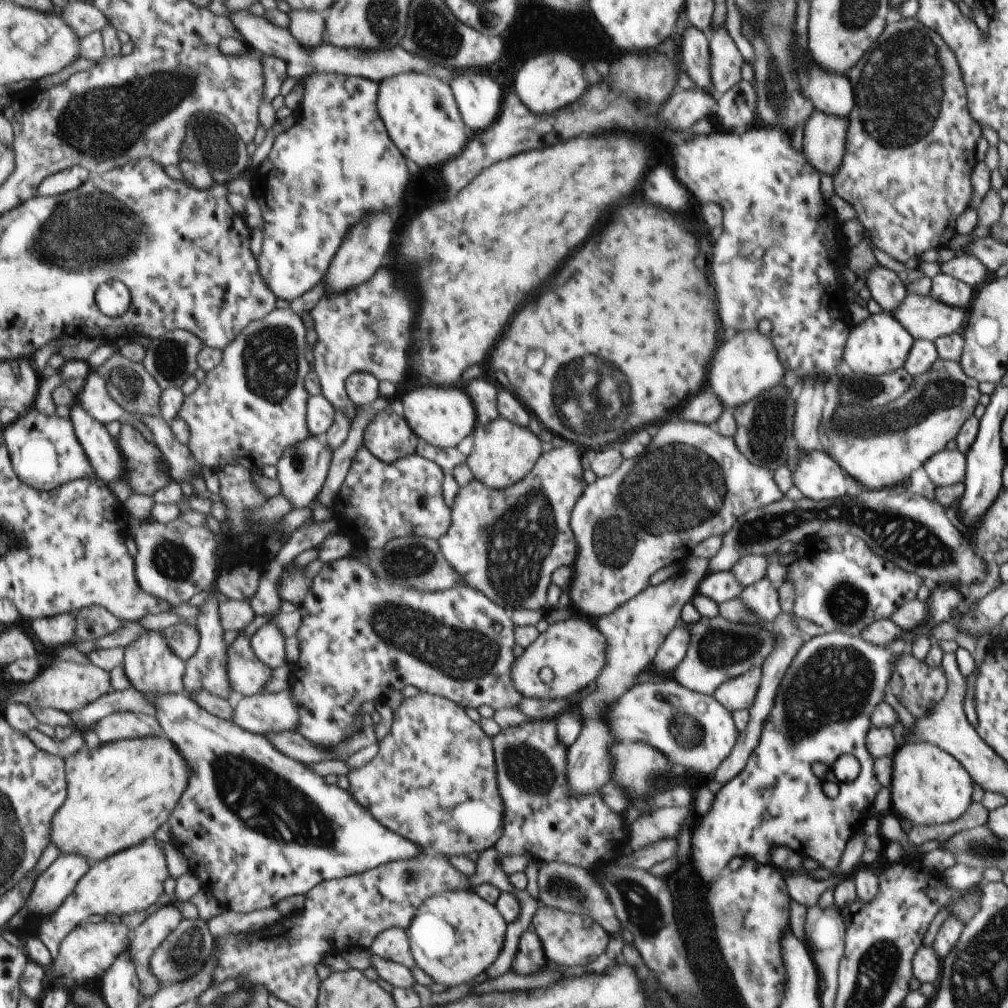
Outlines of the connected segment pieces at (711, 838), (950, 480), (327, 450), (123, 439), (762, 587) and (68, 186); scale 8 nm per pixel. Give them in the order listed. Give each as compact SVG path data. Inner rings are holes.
M935 583L929 586L929 597L925 604L927 618L922 627L913 631L902 631L900 637L894 638L887 644L877 646L864 641L860 635L850 635L837 631L830 631L823 635L806 638L799 647L793 660L781 678L775 691L772 707L764 718L760 735L746 760L745 766L737 776L721 785L714 795L709 810L701 816L695 816L695 823L690 832L690 860L693 870L701 882L709 884L726 871L726 864L733 856L749 856L755 862L769 864L769 852L775 846L785 846L795 850L811 860L815 860L821 868L833 870L841 858L841 852L851 834L865 822L867 808L871 806L875 794L881 785L875 780L873 772L873 758L869 756L867 748L867 734L871 729L869 716L881 704L883 695L888 690L888 683L894 672L894 666L903 654L910 653L913 638L919 634L930 634L937 624L951 620L951 612L963 600L961 592L951 583ZM840 754L853 754L861 764L861 774L851 782L839 784L837 798L827 798L821 790L821 784L837 782L831 774L831 764ZM813 762L825 764L827 772L823 778L818 778L811 771Z
M943 449L930 456L923 464L925 474L937 486L951 486L957 484L964 477L964 454L957 449Z
M311 436L300 443L295 449L288 451L282 460L279 461L277 468L282 494L294 505L295 509L312 507L313 502L315 502L319 493L326 485L334 452L325 438Z
M123 422L117 442L126 460L125 480L133 492L153 496L157 490L175 481L166 454L154 436L145 438L131 423Z
M765 576L753 585L746 586L738 597L757 618L764 620L766 624L771 624L780 613L777 589L771 586L771 582Z
M79 164L47 177L46 180L42 182L42 186L38 192L44 197L62 195L72 190L77 190L80 186L83 186L91 176L94 175Z

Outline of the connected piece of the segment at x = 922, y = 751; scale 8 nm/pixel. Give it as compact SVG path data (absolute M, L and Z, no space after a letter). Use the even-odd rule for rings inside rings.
M904 742L891 756L890 811L913 825L931 826L957 820L971 802L970 773L962 763L933 743Z

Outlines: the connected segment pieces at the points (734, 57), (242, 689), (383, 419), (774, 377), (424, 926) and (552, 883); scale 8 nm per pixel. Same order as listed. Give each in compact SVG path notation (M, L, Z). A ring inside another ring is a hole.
M712 27L711 40L707 42L710 54L710 79L712 84L712 97L718 99L726 90L741 80L739 75L741 58L739 50L735 47L727 31L723 27Z
M244 631L238 634L228 648L227 676L233 690L243 696L263 693L274 669L259 660L250 636Z
M386 406L368 424L364 445L379 459L395 463L418 452L420 437L404 415Z
M758 327L733 334L715 352L715 362L711 362L711 374L707 376L707 380L724 408L733 409L779 384L783 373L783 362L779 360L772 338L763 327Z
M458 890L427 899L407 932L414 957L427 975L448 987L463 985L493 964L507 928L499 910L477 892Z
M555 861L548 863L539 862L537 882L539 887L539 904L578 914L579 916L591 916L595 922L603 922L603 926L607 926L607 930L611 930L611 934L619 932L621 924L615 918L615 914L613 914L614 907L610 905L606 893L599 886L599 882L593 876L593 872Z

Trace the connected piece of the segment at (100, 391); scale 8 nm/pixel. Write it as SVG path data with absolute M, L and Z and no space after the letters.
M95 370L85 378L78 400L95 418L105 424L123 421L127 414L127 411L110 395L105 378Z

